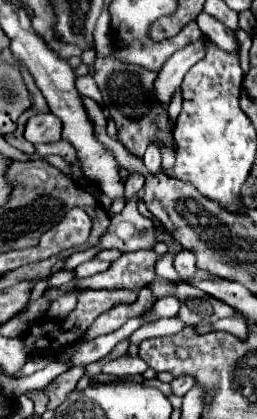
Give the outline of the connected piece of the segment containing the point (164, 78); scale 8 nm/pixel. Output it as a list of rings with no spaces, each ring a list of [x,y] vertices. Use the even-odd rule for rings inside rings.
[[[197,40],[193,44],[187,44],[179,52],[175,52],[165,62],[165,66],[159,70],[155,80],[155,98],[159,100],[161,108],[169,106],[171,96],[179,90],[183,76],[201,56],[205,56],[205,48],[203,48],[203,40]]]

